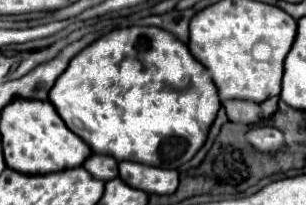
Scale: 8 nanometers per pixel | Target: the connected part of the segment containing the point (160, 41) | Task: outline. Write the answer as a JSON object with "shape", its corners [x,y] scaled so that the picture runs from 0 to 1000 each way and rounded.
{"shape":[[[523,132],[373,141],[229,288],[216,346],[163,444],[190,561],[307,746],[373,756],[386,785],[451,785],[542,824],[588,824],[667,707],[686,610],[719,532],[719,483],[686,346],[634,288],[614,220]]]}

